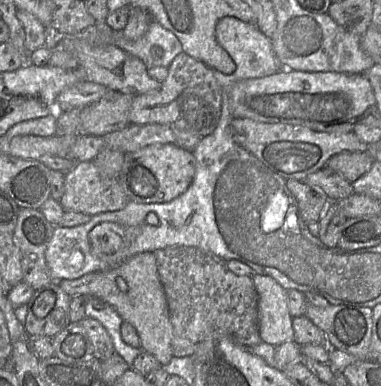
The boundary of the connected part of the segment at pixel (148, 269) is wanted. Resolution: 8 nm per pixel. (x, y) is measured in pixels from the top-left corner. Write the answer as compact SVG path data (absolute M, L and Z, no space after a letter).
M153 252L139 253L119 266L106 271L87 273L74 280L61 280L62 288L71 296L92 296L112 306L137 331L143 351L166 365L173 356L173 327L163 285L160 281Z

